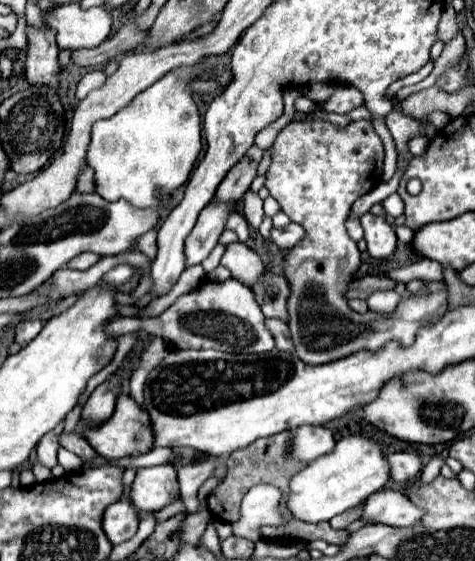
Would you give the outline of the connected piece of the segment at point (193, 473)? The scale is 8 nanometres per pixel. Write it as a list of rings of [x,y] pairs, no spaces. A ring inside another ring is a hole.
[[[211,456],[209,460],[203,460],[203,462],[195,462],[195,464],[187,464],[187,466],[181,466],[177,468],[177,480],[179,480],[179,492],[181,492],[181,498],[185,502],[185,508],[187,512],[199,512],[199,500],[197,500],[197,490],[199,486],[213,476],[213,470],[215,470],[215,464],[219,462],[221,458],[215,458]]]

